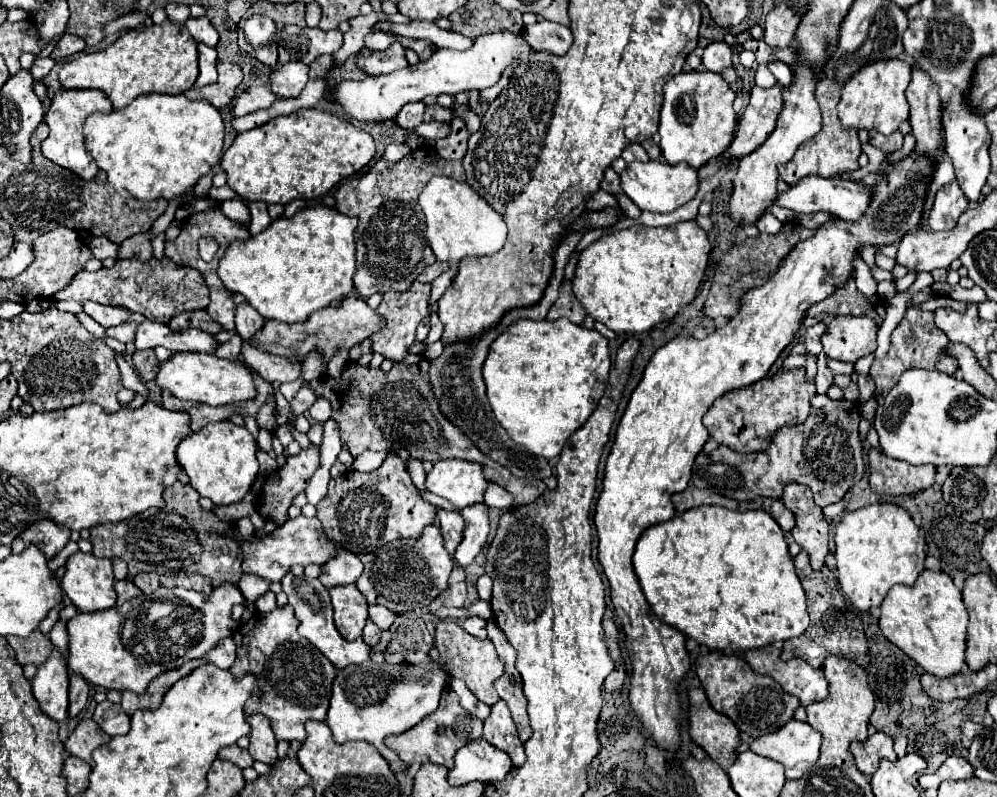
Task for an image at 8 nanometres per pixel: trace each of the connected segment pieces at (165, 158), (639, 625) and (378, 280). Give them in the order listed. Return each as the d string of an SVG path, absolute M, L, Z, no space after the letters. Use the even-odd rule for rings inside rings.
M141 95L121 111L93 113L83 123L85 147L101 171L107 173L107 181L117 193L125 197L125 189L139 201L173 199L191 189L201 175L209 173L221 159L225 127L219 111L209 101L193 101L185 95Z
M915 149L901 161L887 161L885 171L881 171L881 181L873 185L869 211L865 211L861 221L841 221L839 217L825 221L813 237L799 241L787 253L785 261L781 261L777 271L761 287L741 297L739 313L725 327L715 329L703 341L695 337L673 337L657 349L621 417L595 509L599 563L611 583L611 599L623 621L625 645L633 663L631 707L655 743L669 753L679 749L679 701L675 687L689 669L689 655L685 651L685 635L659 621L639 587L631 565L635 543L647 527L673 517L671 495L687 487L693 461L709 439L701 423L709 405L725 391L747 387L767 375L781 351L793 341L807 309L853 277L853 257L859 255L861 247L871 245L879 249L901 241L905 233L917 231L933 165L933 157L917 153Z
M421 147L405 155L399 163L389 163L383 157L377 159L367 173L345 181L335 191L335 209L359 219L359 227L355 229L357 273L353 285L361 299L391 289L403 293L427 265L435 263L433 251L425 239L423 211L417 205L419 193L435 175L461 175L457 179L463 179L463 167L439 157L433 147Z

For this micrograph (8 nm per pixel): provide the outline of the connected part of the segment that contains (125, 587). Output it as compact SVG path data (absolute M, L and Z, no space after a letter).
M117 581L115 583L115 591L117 591L117 605L123 605L127 599L133 599L137 595L141 595L141 591L133 585L133 581Z

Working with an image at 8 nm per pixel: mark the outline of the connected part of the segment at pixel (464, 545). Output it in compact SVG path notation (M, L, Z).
M485 503L467 505L465 509L461 509L461 517L467 523L465 537L463 537L463 541L461 541L461 545L457 547L457 553L455 553L455 561L461 567L469 565L487 541L487 535L489 535L487 511L489 511L489 507Z

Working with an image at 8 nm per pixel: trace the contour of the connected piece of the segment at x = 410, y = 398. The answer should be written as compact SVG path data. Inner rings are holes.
M409 355L391 367L389 373L373 369L371 365L355 365L349 361L343 367L341 381L321 375L309 381L309 387L317 397L325 397L331 403L331 417L339 425L341 443L347 445L349 453L357 457L361 451L399 451L405 449L413 459L437 463L441 459L465 459L483 465L483 473L491 483L507 489L515 505L533 503L547 487L543 481L525 481L513 477L503 465L485 457L457 427L449 425L447 417L439 411L437 399L429 385L429 359L425 355Z

